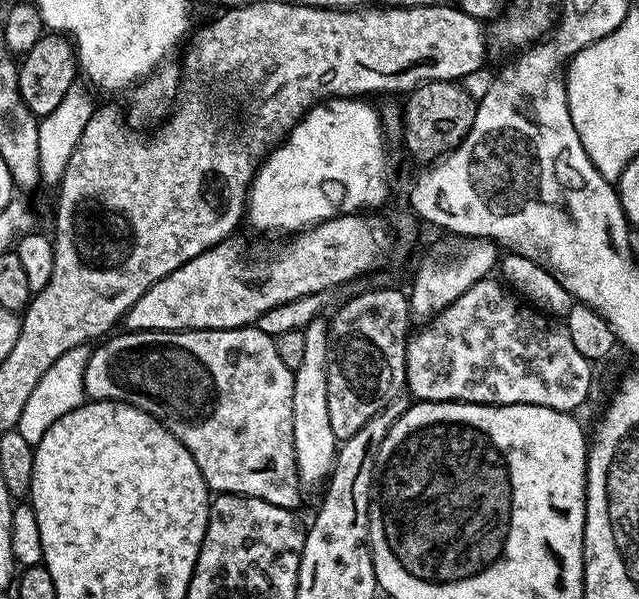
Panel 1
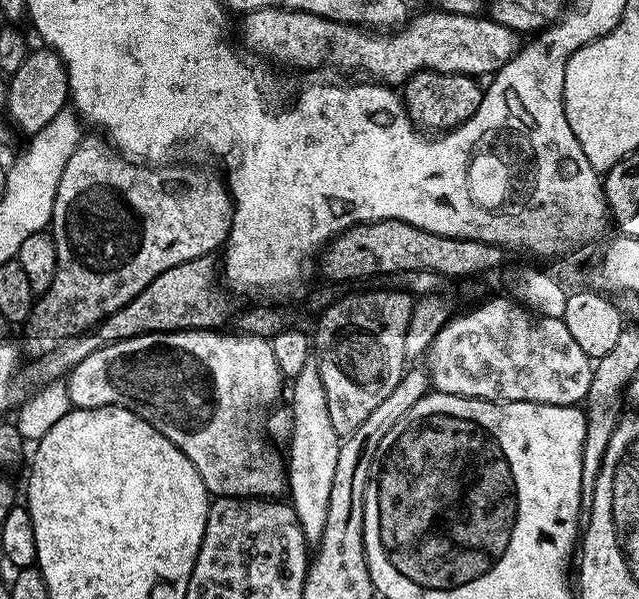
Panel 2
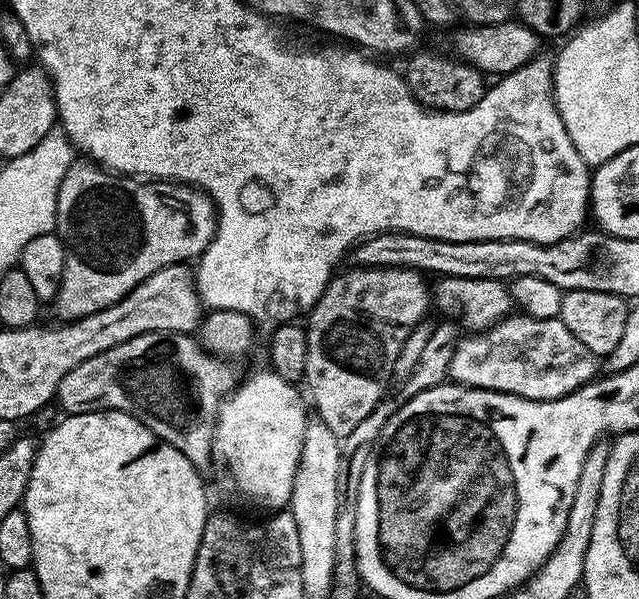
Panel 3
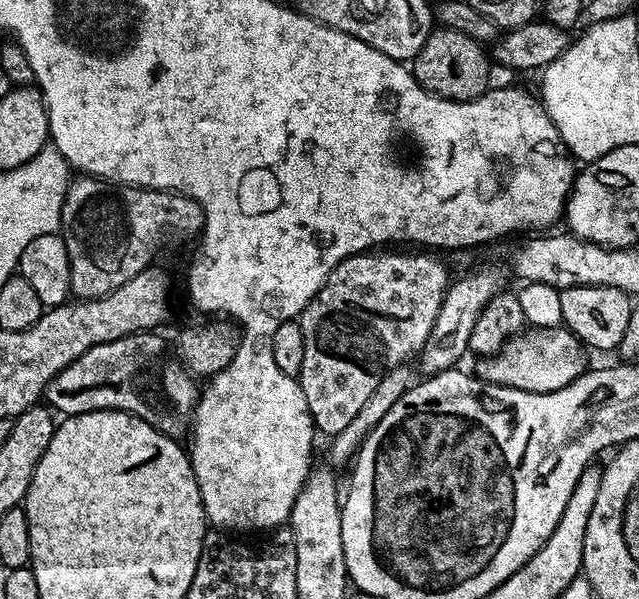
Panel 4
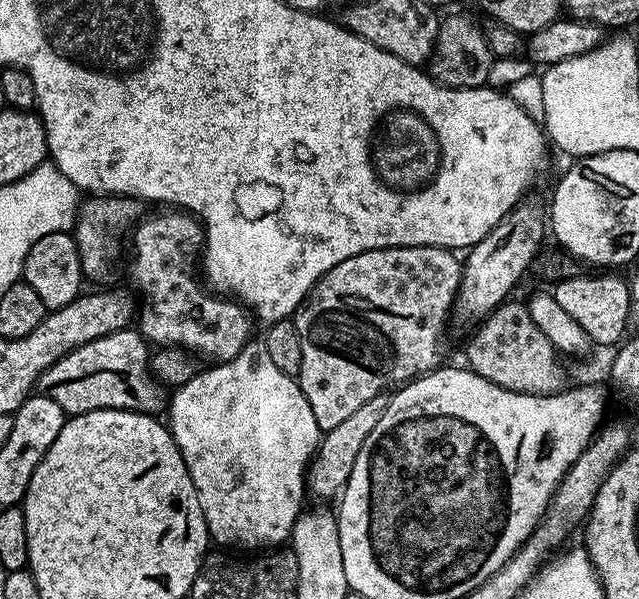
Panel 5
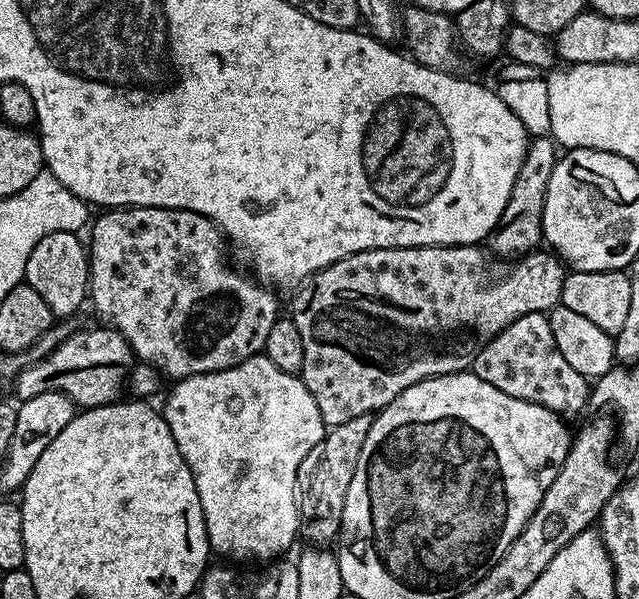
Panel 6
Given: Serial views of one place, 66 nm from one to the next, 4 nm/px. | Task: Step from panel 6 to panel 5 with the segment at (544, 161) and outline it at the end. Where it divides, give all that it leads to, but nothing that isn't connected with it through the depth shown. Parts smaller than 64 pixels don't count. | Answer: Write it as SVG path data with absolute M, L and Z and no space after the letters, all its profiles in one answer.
M521 199L519 204L505 214L502 222L486 234L477 244L472 245L462 264L460 289L456 291L454 301L454 320L460 324L468 324L471 320L483 321L507 301L516 283L524 276L524 271L532 264L536 255L539 257L540 243L546 236L546 208L536 200Z

